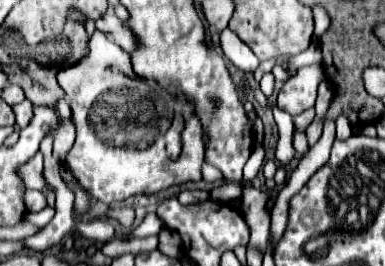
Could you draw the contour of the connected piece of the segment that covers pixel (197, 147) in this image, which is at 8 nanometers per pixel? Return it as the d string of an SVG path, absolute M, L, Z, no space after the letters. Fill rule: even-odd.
M100 30L90 36L88 54L76 64L64 66L56 80L70 98L76 126L76 140L66 154L66 166L92 198L110 206L136 194L156 194L174 184L202 179L202 124L190 100L180 94L166 94L154 80L138 78L132 72L130 56L116 56L116 44ZM178 108L184 118L182 152L172 160L164 152L164 132L172 126Z

